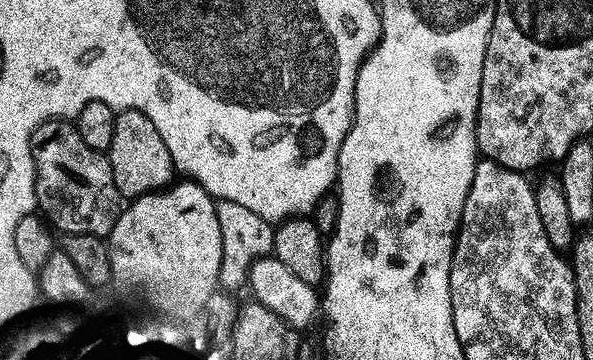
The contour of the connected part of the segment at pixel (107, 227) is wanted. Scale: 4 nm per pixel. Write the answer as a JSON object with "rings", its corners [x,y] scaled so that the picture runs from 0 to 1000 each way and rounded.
{"rings":[[[120,336],[69,347],[52,383],[59,450],[64,583],[94,644],[115,653],[160,653],[185,667],[211,583],[211,550],[192,503],[191,458],[172,419],[150,414],[132,350]]]}

